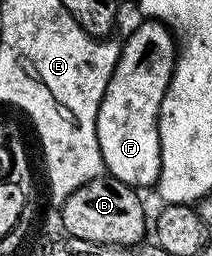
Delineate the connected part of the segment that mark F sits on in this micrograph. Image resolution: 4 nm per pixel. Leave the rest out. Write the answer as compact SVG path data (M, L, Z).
M145 19L129 33L126 41L120 42L121 57L117 60L115 71L107 83L107 91L103 95L103 103L99 103L97 116L97 138L99 151L103 155L108 176L119 179L134 187L141 185L156 186L161 156L159 155L159 111L163 103L163 95L167 95L167 87L171 83L173 69L177 65L178 44L166 25L159 21Z

